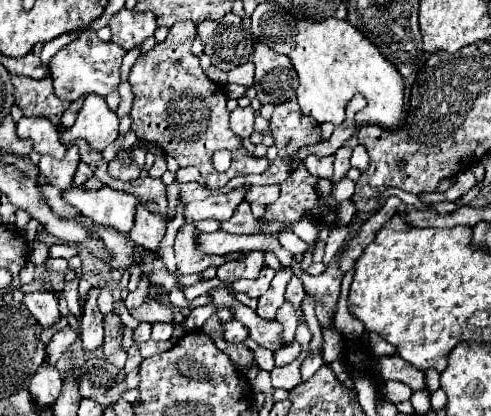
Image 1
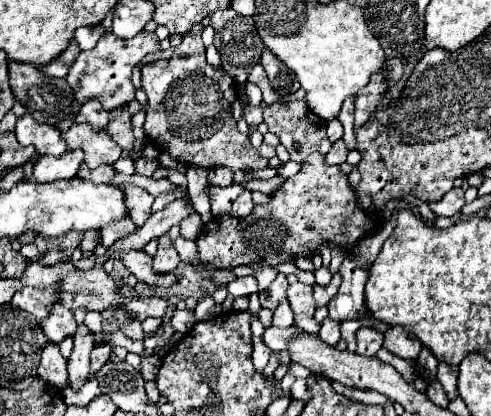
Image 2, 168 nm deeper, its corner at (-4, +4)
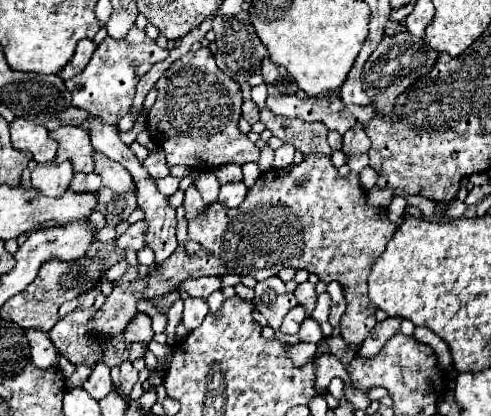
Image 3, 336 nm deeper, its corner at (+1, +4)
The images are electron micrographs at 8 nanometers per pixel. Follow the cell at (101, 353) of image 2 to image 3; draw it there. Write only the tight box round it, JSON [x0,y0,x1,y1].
[84,360,112,400]

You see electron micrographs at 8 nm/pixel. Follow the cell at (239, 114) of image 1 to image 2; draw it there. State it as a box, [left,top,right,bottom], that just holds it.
[245,106,263,128]

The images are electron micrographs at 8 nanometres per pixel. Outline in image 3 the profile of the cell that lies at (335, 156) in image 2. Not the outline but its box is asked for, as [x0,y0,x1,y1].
[342,126,370,156]

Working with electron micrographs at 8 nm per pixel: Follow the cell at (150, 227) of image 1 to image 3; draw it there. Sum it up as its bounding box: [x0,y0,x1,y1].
[94,154,136,196]

